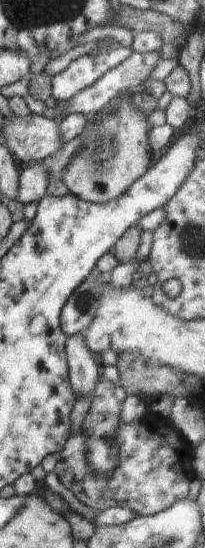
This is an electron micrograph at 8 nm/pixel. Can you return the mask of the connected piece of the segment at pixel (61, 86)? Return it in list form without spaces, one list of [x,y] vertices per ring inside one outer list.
[[[113,46],[107,53],[82,56],[70,62],[66,70],[54,76],[51,97],[55,101],[68,101],[74,98],[78,92],[94,85],[106,72],[126,62],[131,54],[131,48]]]

